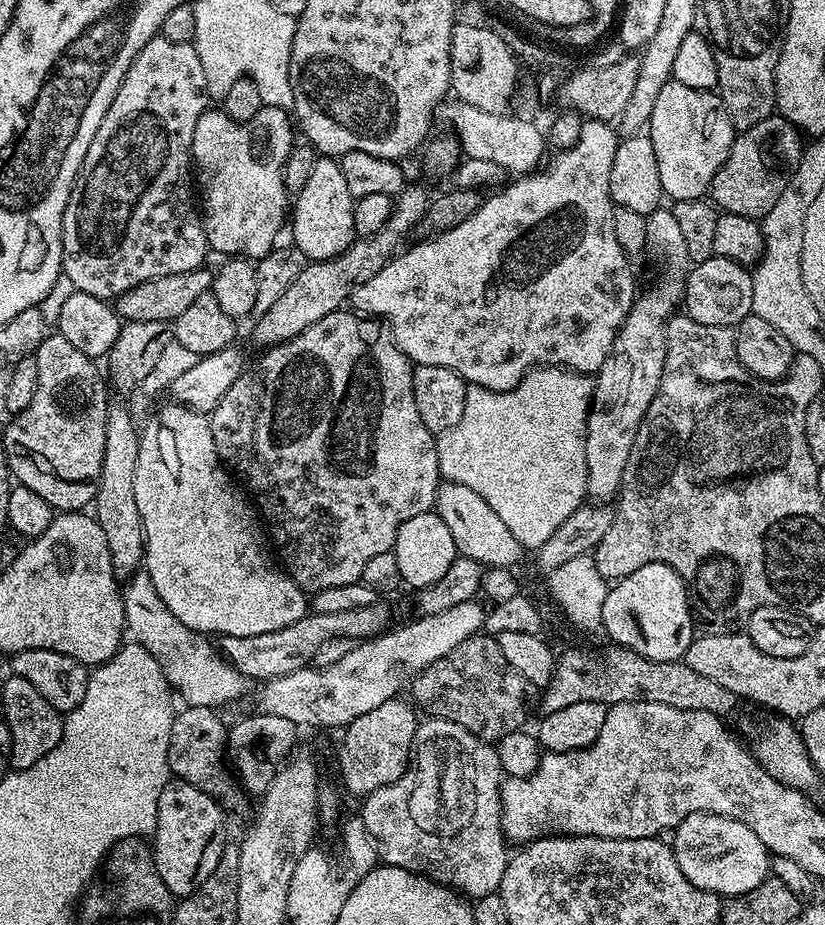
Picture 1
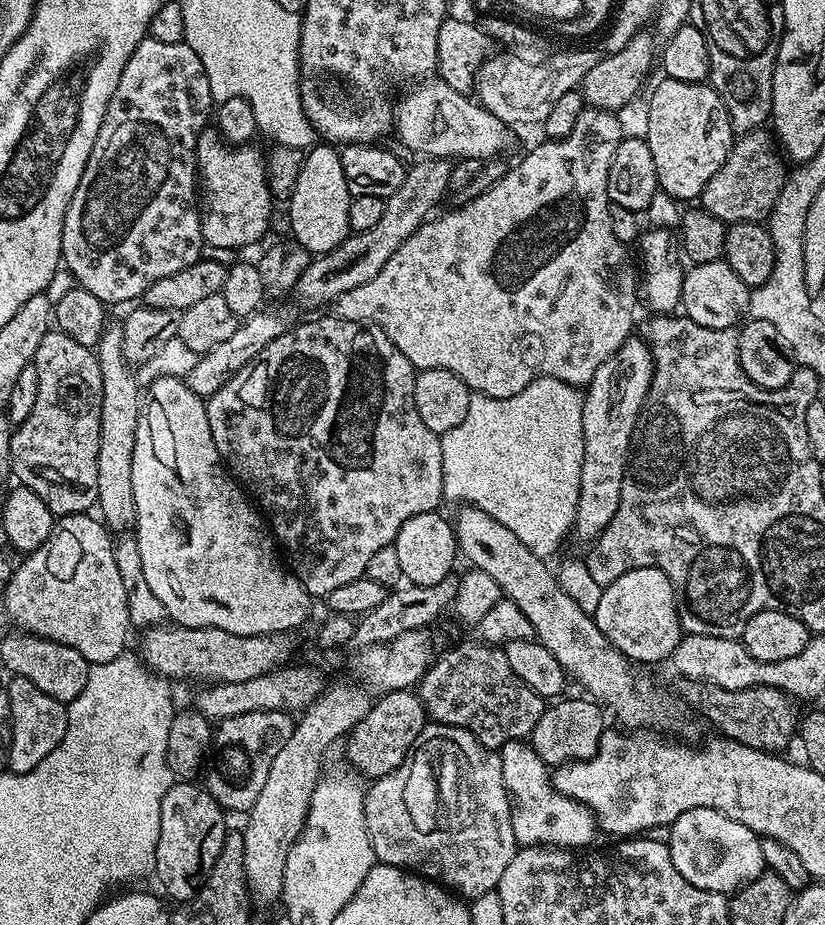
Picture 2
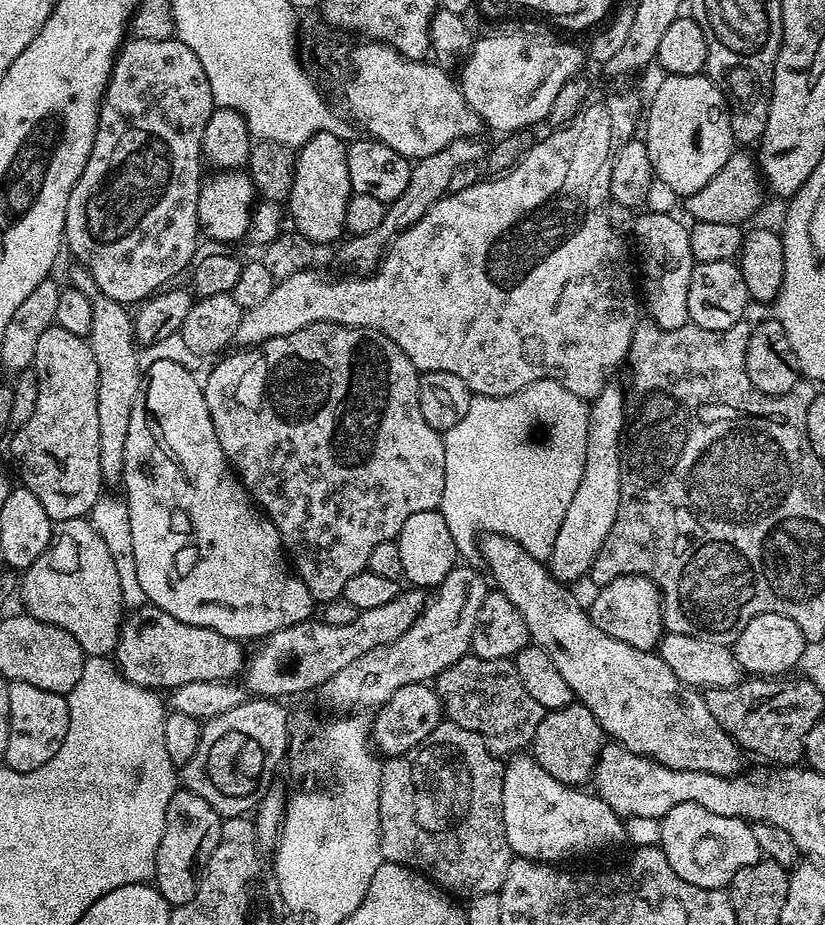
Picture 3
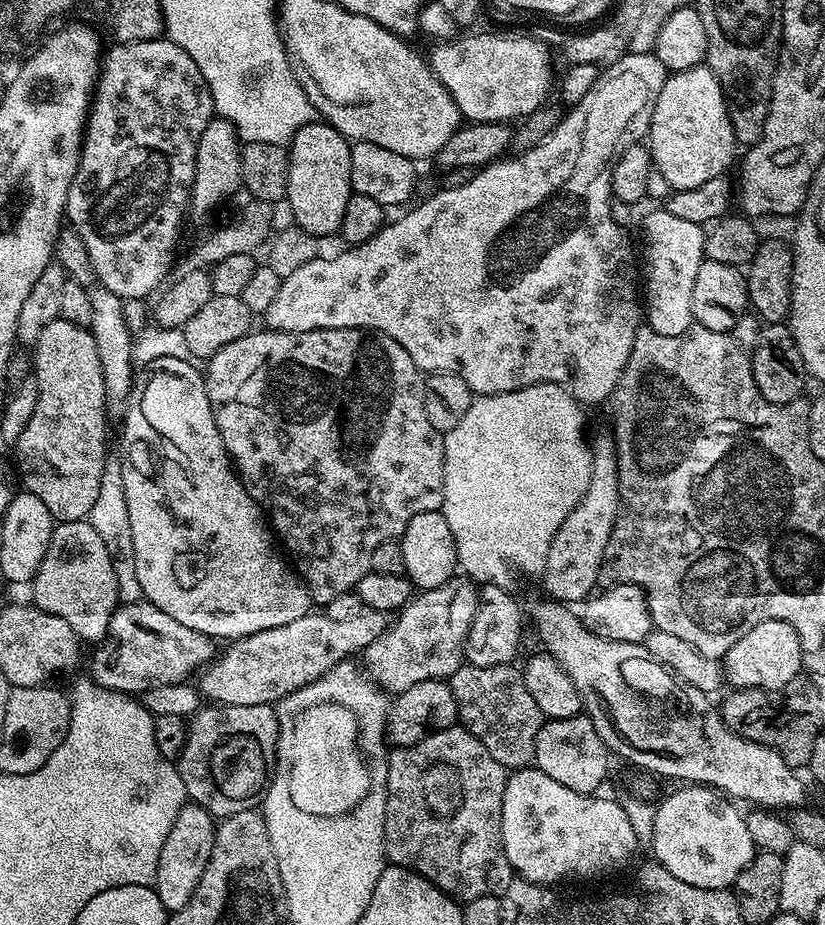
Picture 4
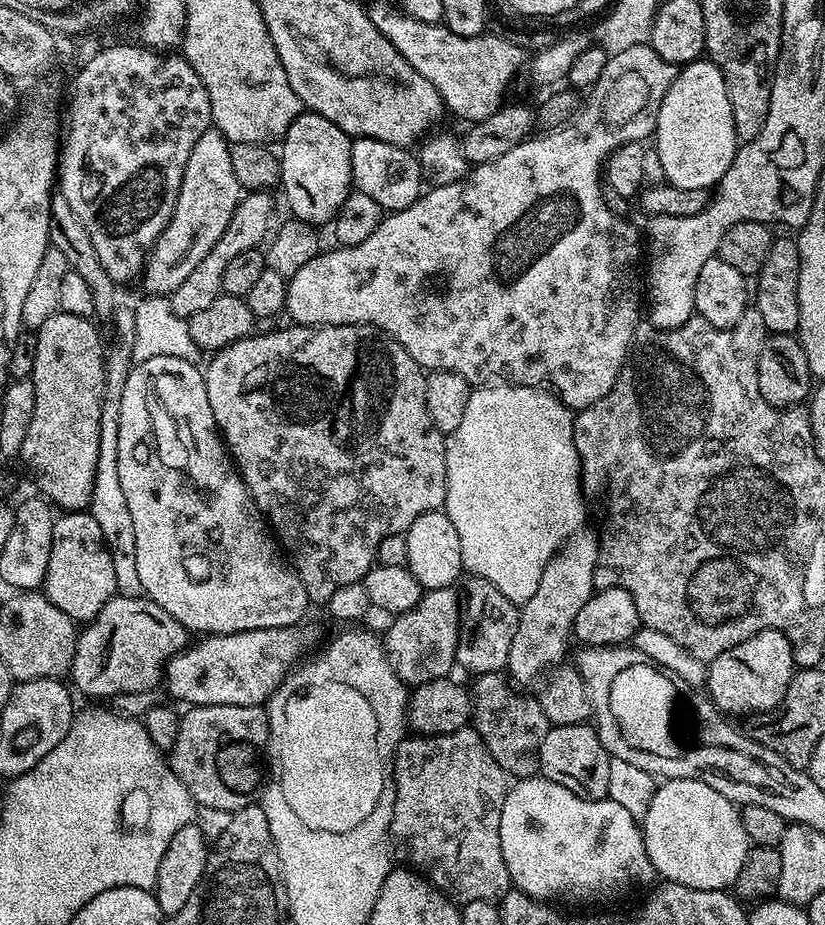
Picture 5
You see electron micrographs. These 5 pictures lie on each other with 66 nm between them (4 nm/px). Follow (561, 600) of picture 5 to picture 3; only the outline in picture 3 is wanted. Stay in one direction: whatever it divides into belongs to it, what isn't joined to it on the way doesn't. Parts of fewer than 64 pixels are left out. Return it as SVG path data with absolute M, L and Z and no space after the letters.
M613 382L605 383L604 389L591 401L588 409L588 429L586 430L586 466L582 470L582 482L578 482L578 490L566 509L566 518L562 518L562 526L558 526L558 538L554 538L554 550L550 550L546 561L556 580L573 582L589 575L594 566L594 558L598 558L598 550L602 550L602 542L610 534L610 526L614 526L614 518L618 518L620 505L620 461L622 459L622 441L626 436L626 421L630 416L630 408L626 403L626 392Z

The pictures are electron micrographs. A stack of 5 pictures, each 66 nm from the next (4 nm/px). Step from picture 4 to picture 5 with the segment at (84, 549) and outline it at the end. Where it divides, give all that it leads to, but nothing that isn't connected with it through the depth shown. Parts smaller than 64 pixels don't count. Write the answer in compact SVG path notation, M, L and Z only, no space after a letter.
M91 511L64 512L56 516L50 566L46 566L42 591L62 614L77 622L92 621L106 602L117 595L114 562Z

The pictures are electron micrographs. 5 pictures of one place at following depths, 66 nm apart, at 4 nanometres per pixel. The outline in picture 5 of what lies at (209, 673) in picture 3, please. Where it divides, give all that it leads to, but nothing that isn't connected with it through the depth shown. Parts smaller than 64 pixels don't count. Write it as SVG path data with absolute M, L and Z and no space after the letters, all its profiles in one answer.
M114 595L77 635L75 654L69 668L71 685L92 698L103 700L109 700L114 695L151 692L161 687L168 661L184 651L189 643L190 633L182 626L182 622L170 618L162 606L147 596Z

